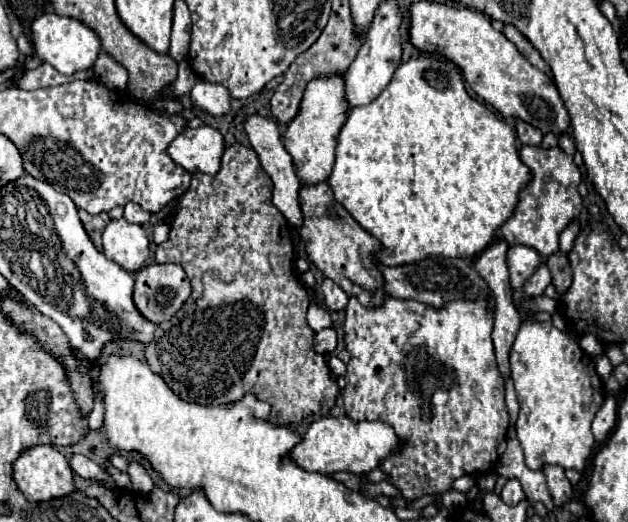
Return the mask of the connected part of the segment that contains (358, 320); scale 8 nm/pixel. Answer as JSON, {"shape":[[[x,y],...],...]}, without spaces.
{"shape":[[[385,296],[383,306],[365,308],[357,298],[349,298],[345,318],[345,348],[351,354],[347,364],[347,386],[343,388],[345,412],[351,420],[381,420],[389,424],[399,442],[399,448],[379,464],[405,502],[415,502],[423,496],[443,494],[453,490],[453,482],[463,476],[487,474],[497,466],[497,444],[507,436],[509,414],[505,406],[503,376],[495,364],[493,352],[493,316],[487,302],[455,300],[443,308],[431,308],[415,300],[397,300]]]}

